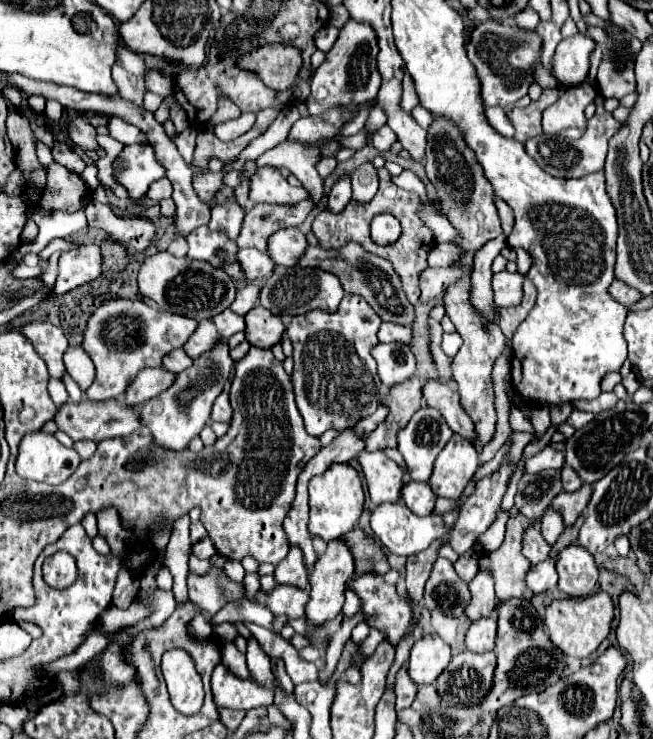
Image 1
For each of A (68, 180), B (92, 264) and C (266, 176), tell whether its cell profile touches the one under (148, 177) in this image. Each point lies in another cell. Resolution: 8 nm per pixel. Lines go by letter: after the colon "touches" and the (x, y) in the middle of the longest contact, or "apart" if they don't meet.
A: apart
B: apart
C: apart

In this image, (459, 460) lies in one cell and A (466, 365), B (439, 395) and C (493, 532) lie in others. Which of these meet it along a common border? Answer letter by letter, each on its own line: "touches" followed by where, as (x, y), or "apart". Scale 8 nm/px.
A: touches (474, 447)
B: touches (463, 436)
C: apart

